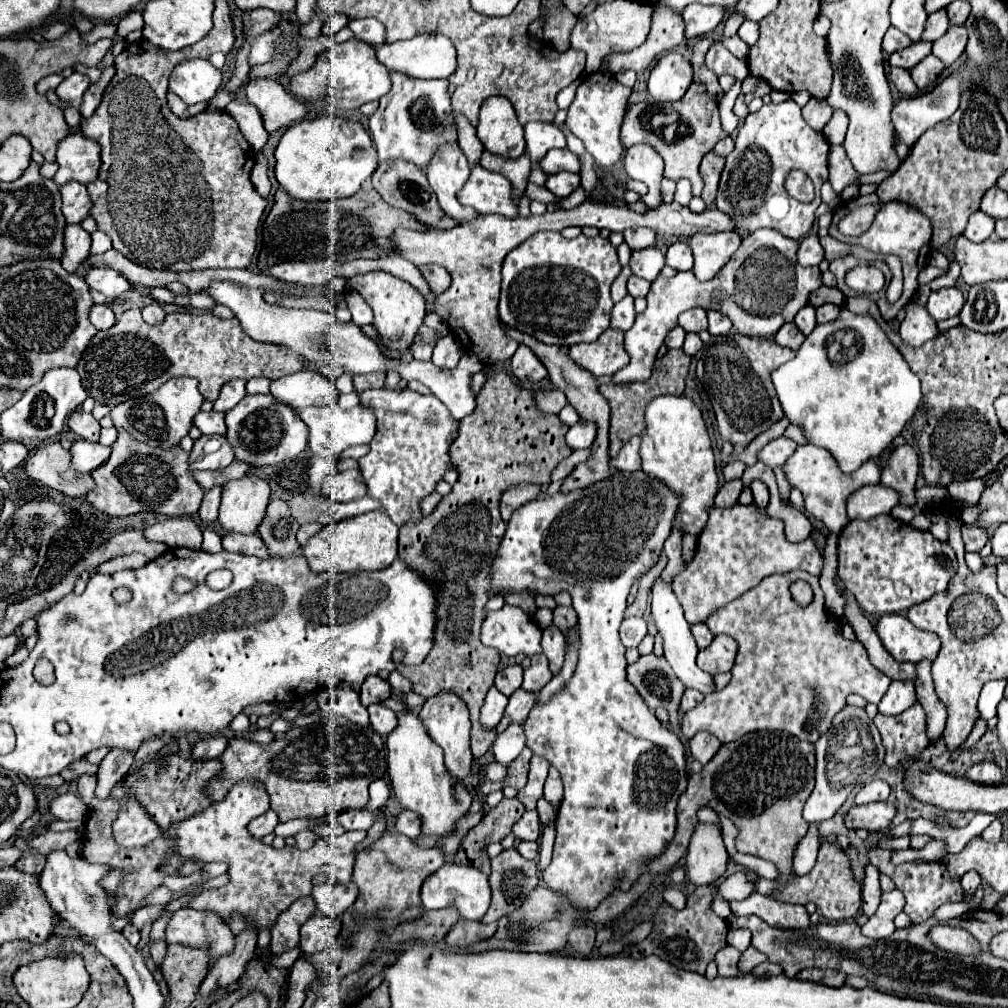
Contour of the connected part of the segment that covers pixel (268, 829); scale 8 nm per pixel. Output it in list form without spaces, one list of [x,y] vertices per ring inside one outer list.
[[[269,809],[249,824],[249,832],[251,832],[255,838],[261,840],[266,835],[273,834],[278,823],[279,818],[277,814],[273,810]]]

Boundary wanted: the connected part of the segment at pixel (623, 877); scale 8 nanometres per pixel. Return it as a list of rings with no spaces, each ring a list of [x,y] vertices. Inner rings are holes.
[[[641,470],[615,472],[615,476],[595,482],[585,490],[557,492],[517,508],[507,522],[497,558],[493,560],[491,596],[509,592],[507,582],[519,570],[545,580],[563,580],[593,594],[591,602],[579,606],[579,664],[571,680],[549,702],[537,702],[523,724],[527,748],[537,756],[545,756],[559,770],[565,788],[555,819],[553,860],[543,872],[543,882],[551,890],[565,894],[579,910],[597,908],[615,888],[629,890],[637,882],[637,876],[645,874],[645,862],[665,850],[677,828],[675,808],[687,786],[685,746],[677,734],[657,720],[627,680],[625,646],[619,640],[619,624],[629,590],[657,562],[663,542],[671,534],[677,506],[679,498],[663,482],[657,482],[657,478],[649,478]]]

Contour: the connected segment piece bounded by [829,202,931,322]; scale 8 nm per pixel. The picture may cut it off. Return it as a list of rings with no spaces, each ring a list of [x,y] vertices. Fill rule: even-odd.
[[[887,202],[887,204],[881,204],[881,208],[879,208],[873,224],[869,226],[869,230],[863,232],[863,234],[857,236],[857,238],[847,238],[847,236],[843,236],[843,234],[837,230],[839,220],[841,220],[841,212],[835,212],[833,224],[831,224],[831,228],[829,228],[829,234],[831,234],[833,238],[837,238],[837,240],[841,240],[841,242],[859,244],[859,246],[863,246],[863,248],[867,248],[867,250],[871,250],[871,252],[895,254],[895,256],[901,258],[901,262],[903,262],[903,280],[905,280],[901,298],[899,298],[895,304],[889,304],[887,298],[885,298],[885,290],[875,292],[875,294],[867,294],[867,296],[879,306],[881,316],[883,316],[887,322],[893,320],[893,318],[897,316],[897,312],[899,312],[905,304],[909,304],[909,302],[913,300],[913,296],[917,294],[917,288],[919,288],[917,274],[919,274],[921,268],[925,266],[927,254],[929,254],[929,250],[931,250],[931,246],[929,246],[929,242],[931,242],[931,222],[929,222],[929,218],[927,218],[925,214],[921,214],[917,208],[911,208],[911,206],[903,204],[903,202]],[[921,248],[923,248],[923,262],[917,262]]]

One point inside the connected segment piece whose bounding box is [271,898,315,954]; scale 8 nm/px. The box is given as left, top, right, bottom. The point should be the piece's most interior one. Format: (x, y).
(285, 933)

